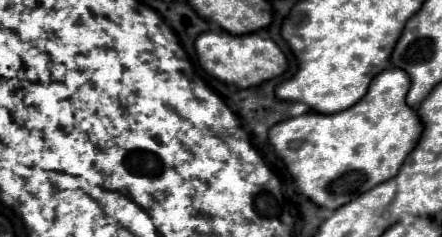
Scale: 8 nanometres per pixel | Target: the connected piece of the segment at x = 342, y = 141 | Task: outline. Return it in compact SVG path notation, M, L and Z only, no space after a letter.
M385 69L371 81L367 95L351 109L331 115L309 111L273 125L269 131L269 141L293 175L297 191L309 197L319 207L339 209L339 205L353 201L355 197L359 197L359 193L365 193L367 189L379 185L379 181L389 181L391 177L395 177L395 173L399 173L399 165L403 165L403 157L407 157L407 153L415 149L415 137L419 137L419 117L415 117L415 109L405 103L409 87L411 79L407 71Z

